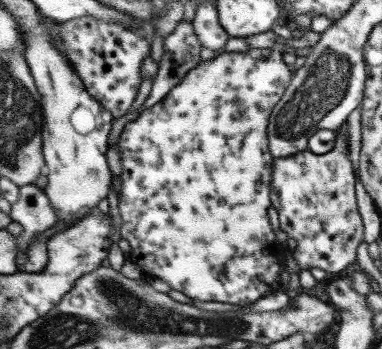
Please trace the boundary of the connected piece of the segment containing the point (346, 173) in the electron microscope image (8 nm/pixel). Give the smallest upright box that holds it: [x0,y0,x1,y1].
[270,123,363,273]

